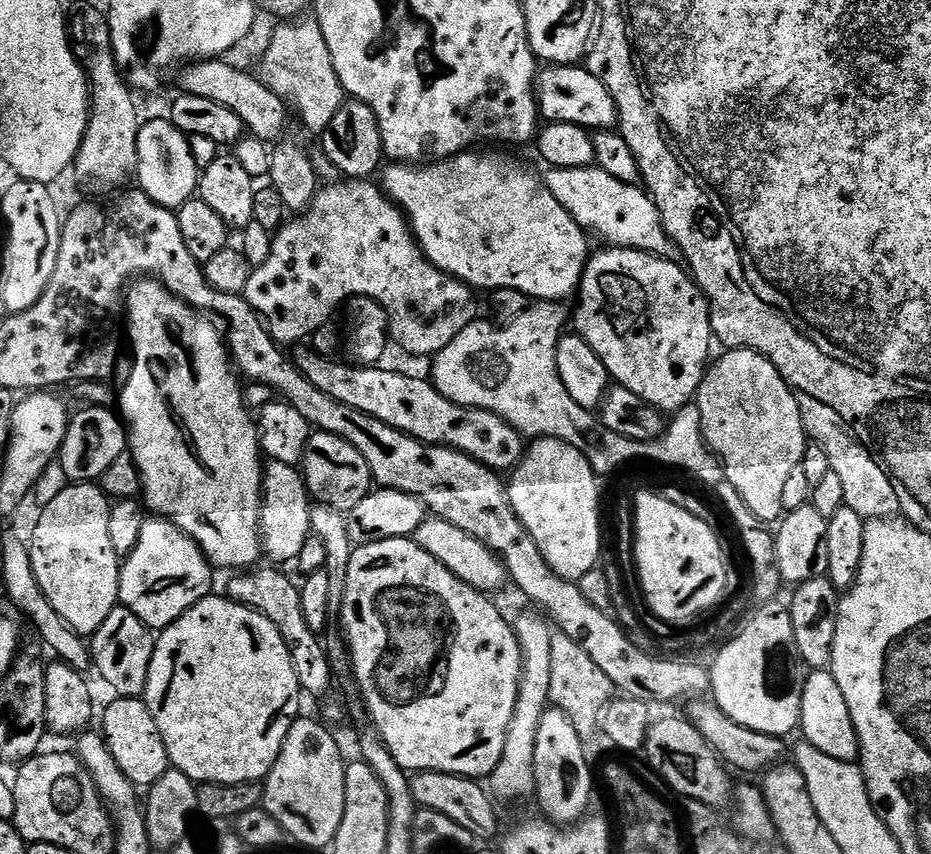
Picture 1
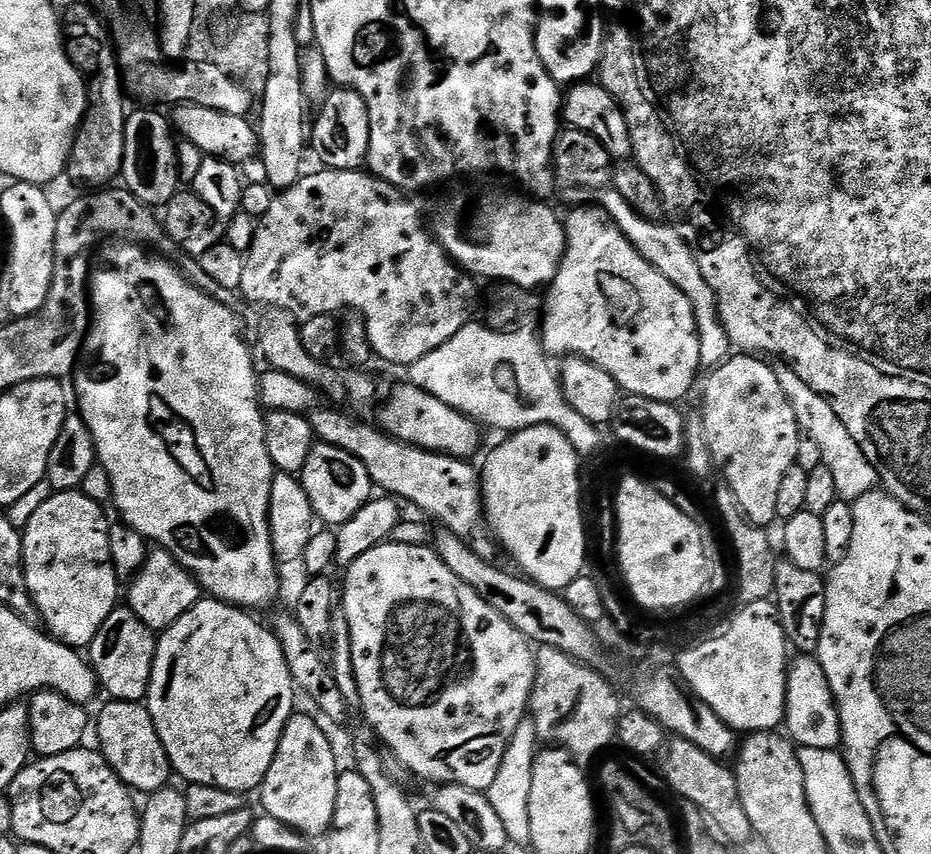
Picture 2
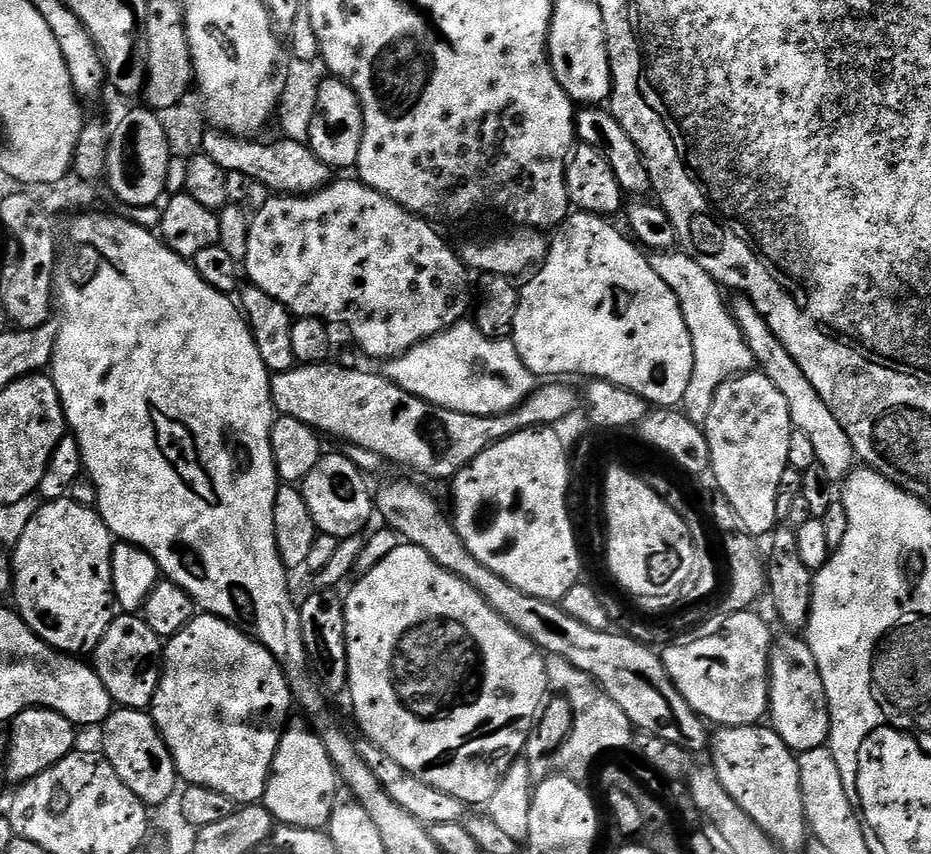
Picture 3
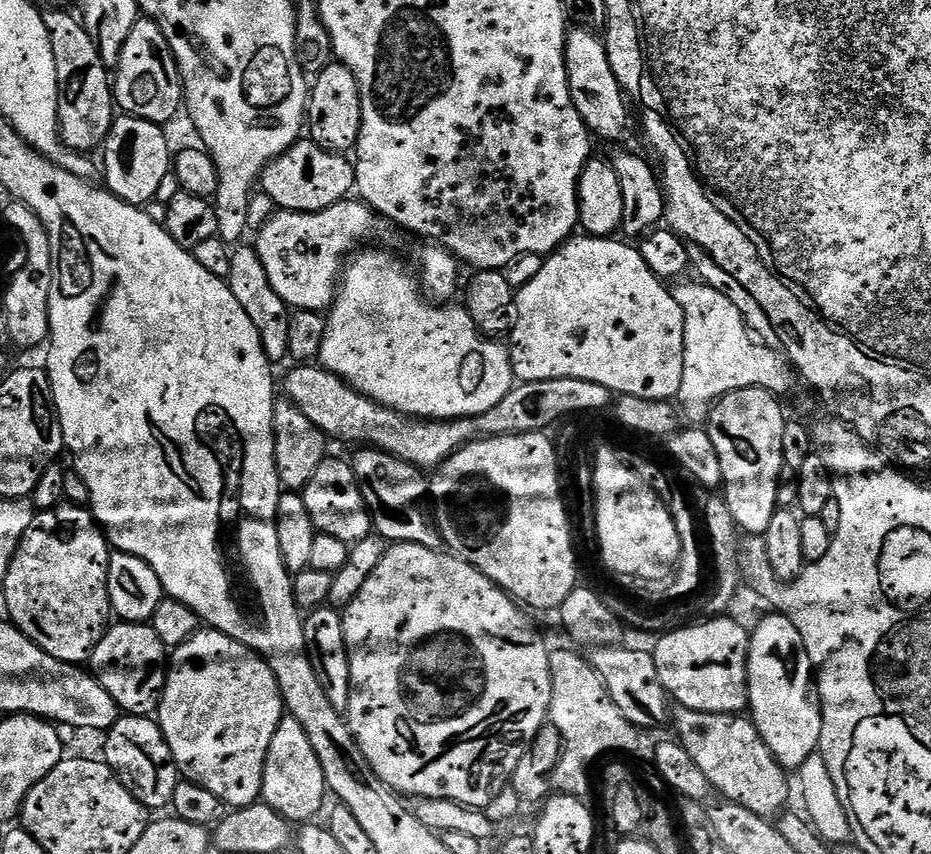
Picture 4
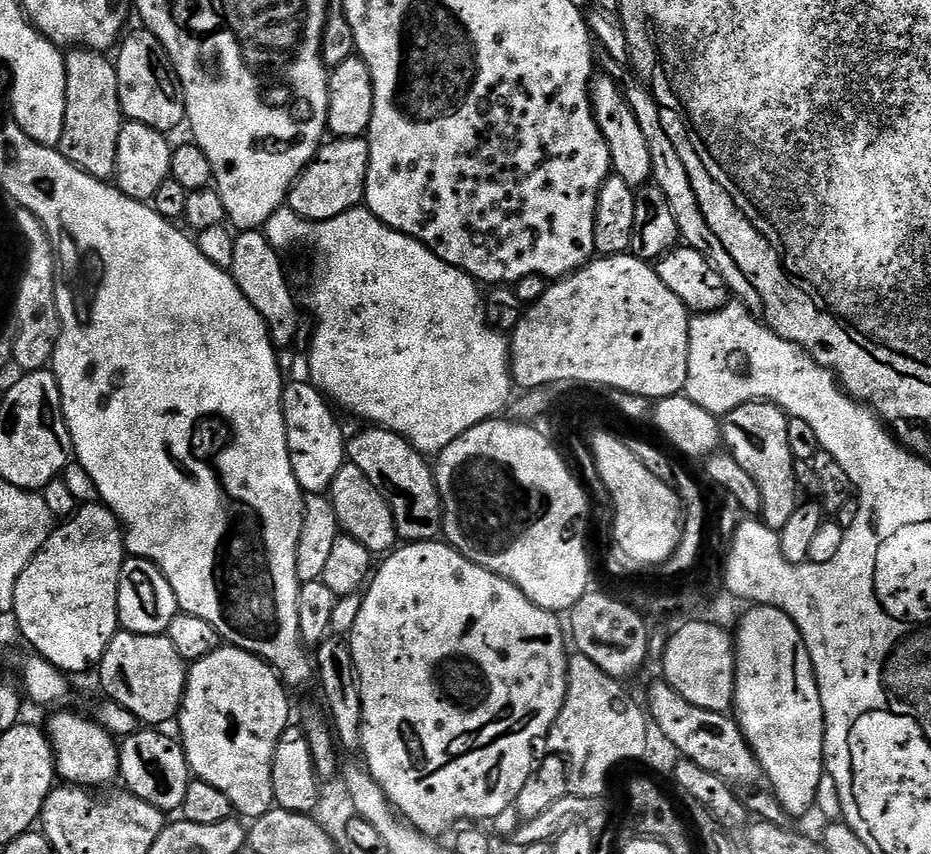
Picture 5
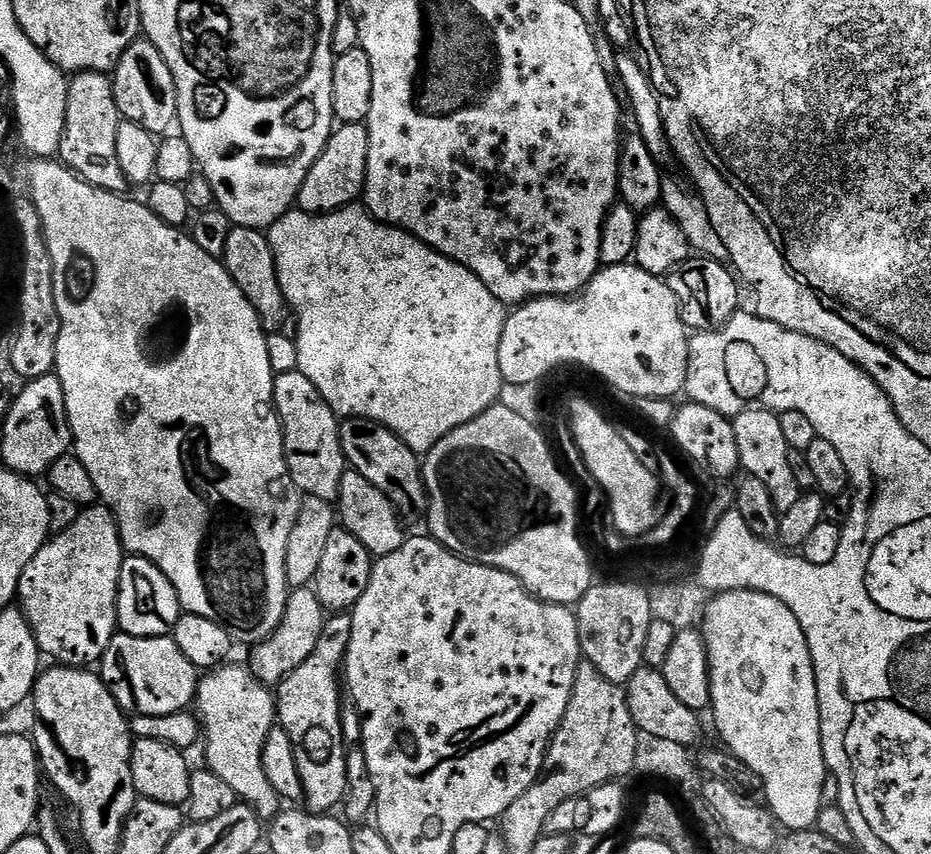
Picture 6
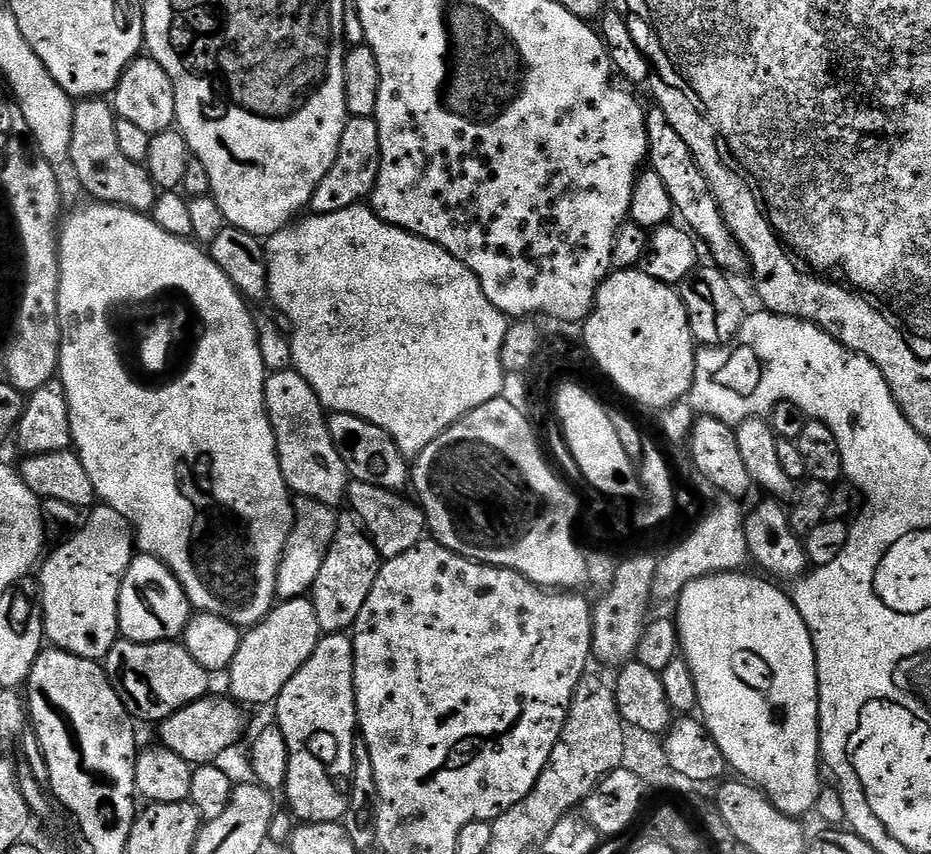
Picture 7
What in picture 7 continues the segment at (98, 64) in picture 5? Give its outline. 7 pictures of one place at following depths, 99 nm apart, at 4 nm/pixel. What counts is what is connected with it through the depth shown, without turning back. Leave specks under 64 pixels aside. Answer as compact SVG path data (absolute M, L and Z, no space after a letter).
M84 98L74 110L74 130L70 138L70 168L76 171L80 184L93 201L128 208L132 212L151 213L158 189L144 164L135 164L122 154L118 142L117 115L113 105L104 98Z

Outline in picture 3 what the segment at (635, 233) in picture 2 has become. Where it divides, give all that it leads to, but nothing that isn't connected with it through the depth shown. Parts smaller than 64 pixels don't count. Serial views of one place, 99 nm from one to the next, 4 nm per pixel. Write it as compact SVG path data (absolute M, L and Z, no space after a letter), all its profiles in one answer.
M684 250L653 251L650 259L654 274L674 290L690 330L690 342L694 346L694 370L690 374L690 386L686 386L682 411L698 425L703 425L706 414L714 402L714 394L721 384L736 376L753 371L752 351L732 315L729 305L724 304L725 293L721 285L691 255Z

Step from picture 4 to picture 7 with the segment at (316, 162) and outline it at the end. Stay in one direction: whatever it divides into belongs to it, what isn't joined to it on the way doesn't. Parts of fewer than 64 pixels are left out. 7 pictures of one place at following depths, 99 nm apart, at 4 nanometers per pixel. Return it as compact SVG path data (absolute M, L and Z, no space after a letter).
M371 116L351 117L342 130L342 142L338 146L334 166L330 166L330 170L326 170L326 178L322 178L322 182L318 182L318 186L314 190L310 205L311 211L317 216L334 214L338 210L346 210L367 201L376 185L379 169L380 139L375 119Z

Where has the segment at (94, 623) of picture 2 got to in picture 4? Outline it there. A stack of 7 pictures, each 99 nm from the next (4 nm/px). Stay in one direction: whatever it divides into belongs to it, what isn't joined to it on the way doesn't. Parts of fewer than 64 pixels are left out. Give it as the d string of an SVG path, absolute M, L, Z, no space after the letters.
M65 502L41 511L35 517L32 528L24 535L2 585L11 623L21 628L38 647L46 650L46 654L67 664L87 665L114 616L108 593L109 559L108 537L87 507Z

